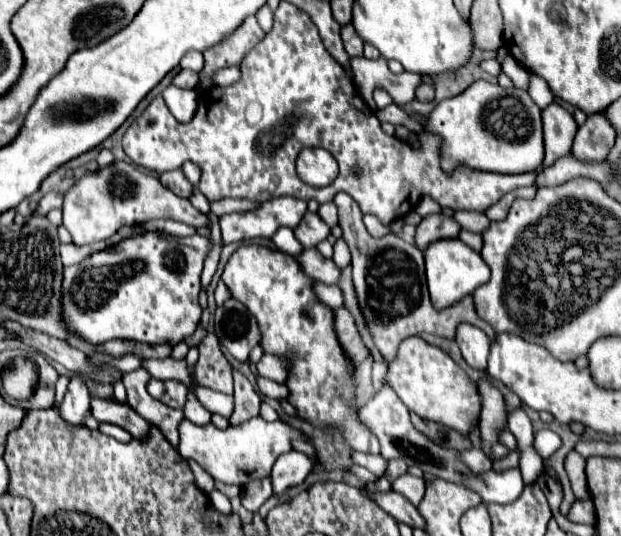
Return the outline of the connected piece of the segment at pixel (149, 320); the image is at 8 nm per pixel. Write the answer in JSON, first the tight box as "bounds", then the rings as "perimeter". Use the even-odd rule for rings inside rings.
{"bounds":[61,231,211,345],"perimeter":[[[147,231],[129,239],[119,241],[117,245],[107,247],[105,251],[93,253],[77,265],[63,269],[63,305],[61,317],[67,325],[67,333],[99,345],[111,339],[129,339],[147,345],[177,345],[179,341],[193,335],[201,319],[199,291],[201,291],[201,271],[203,261],[211,243],[207,237],[173,237],[163,231]]]}

